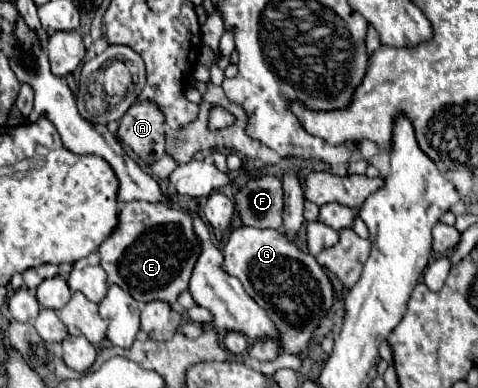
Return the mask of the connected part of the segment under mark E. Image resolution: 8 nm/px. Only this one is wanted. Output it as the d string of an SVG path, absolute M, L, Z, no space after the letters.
M131 201L119 209L119 225L99 247L107 283L115 283L139 303L163 301L173 305L187 291L191 271L201 255L201 241L193 231L193 217L171 203Z

